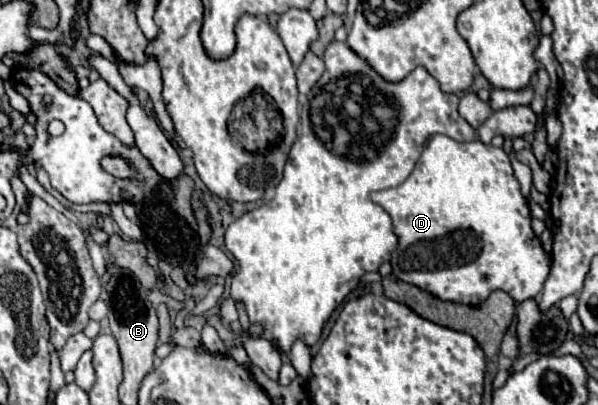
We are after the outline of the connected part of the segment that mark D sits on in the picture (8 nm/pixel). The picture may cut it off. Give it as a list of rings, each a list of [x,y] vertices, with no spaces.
[[[433,135],[411,175],[399,187],[371,193],[371,199],[393,219],[397,249],[391,253],[391,267],[401,281],[417,285],[443,301],[467,305],[485,301],[497,289],[507,291],[515,303],[535,299],[543,291],[551,273],[551,257],[531,229],[529,205],[521,195],[509,155],[503,149],[481,141],[459,143],[445,135]]]

